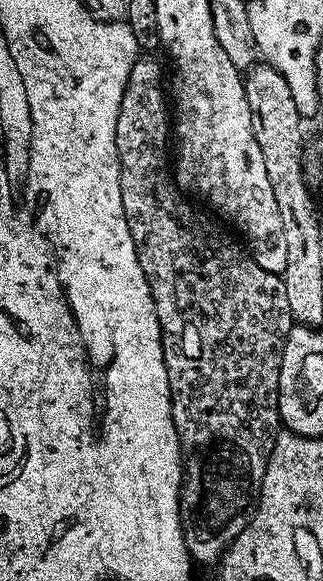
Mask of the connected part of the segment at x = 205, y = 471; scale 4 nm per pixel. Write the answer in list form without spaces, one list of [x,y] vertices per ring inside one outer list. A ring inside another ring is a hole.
[[[138,58],[137,63],[131,69],[131,77],[127,77],[127,85],[123,89],[123,101],[119,109],[119,121],[115,125],[115,145],[119,153],[119,165],[121,166],[123,213],[127,221],[127,229],[131,229],[131,241],[135,241],[135,253],[139,257],[139,265],[143,265],[143,273],[147,277],[151,297],[155,301],[155,313],[159,317],[159,329],[161,330],[163,357],[167,365],[171,417],[184,454],[187,456],[183,463],[184,475],[181,481],[181,528],[185,530],[185,544],[189,550],[190,560],[194,564],[216,564],[225,554],[225,550],[234,546],[235,537],[239,537],[243,528],[253,520],[253,513],[257,510],[257,499],[261,495],[261,482],[265,476],[269,454],[273,451],[274,432],[282,426],[281,415],[277,411],[279,373],[281,372],[281,358],[283,357],[285,342],[291,333],[291,329],[295,326],[295,320],[291,313],[290,302],[287,301],[282,276],[267,273],[267,269],[259,269],[259,265],[250,256],[248,250],[212,214],[206,213],[204,210],[201,210],[202,212],[196,211],[188,203],[190,200],[177,186],[174,172],[170,170],[170,135],[171,107],[167,102],[167,87],[161,84],[161,67],[153,59]]]

